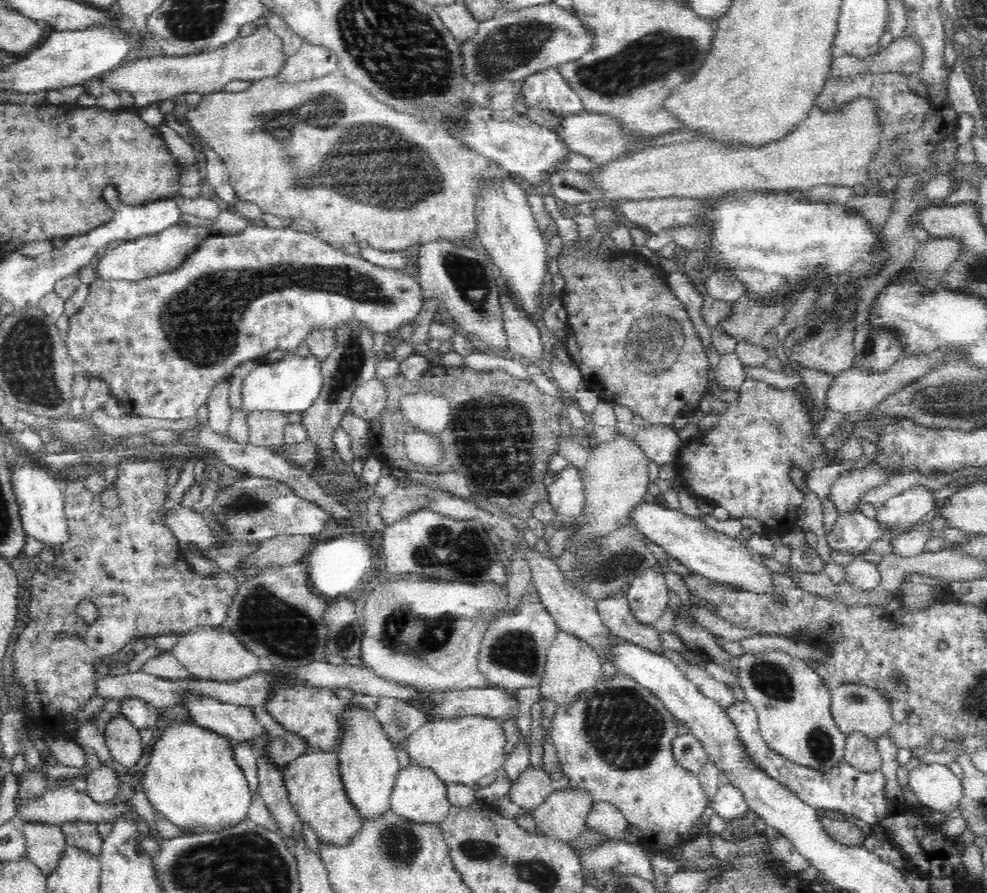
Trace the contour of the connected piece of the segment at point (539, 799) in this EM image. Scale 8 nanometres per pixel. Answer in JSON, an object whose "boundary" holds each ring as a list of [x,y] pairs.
{"boundary":[[[528,765],[514,780],[511,780],[509,799],[526,812],[538,808],[552,792],[548,772],[540,767]]]}

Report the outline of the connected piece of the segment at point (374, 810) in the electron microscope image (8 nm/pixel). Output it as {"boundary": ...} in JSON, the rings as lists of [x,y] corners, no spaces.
{"boundary":[[[356,698],[347,701],[346,710],[343,710],[338,723],[337,755],[346,792],[350,801],[362,811],[364,818],[375,817],[391,806],[389,801],[391,790],[400,770],[395,743],[386,734],[375,712],[363,708]]]}

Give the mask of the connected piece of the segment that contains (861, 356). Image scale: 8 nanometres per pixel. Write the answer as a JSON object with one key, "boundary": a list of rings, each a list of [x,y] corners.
{"boundary":[[[868,316],[856,327],[854,346],[858,354],[854,365],[882,372],[903,353],[904,339],[896,327],[874,325]]]}

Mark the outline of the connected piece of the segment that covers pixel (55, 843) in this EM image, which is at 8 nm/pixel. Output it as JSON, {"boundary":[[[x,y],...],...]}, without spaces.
{"boundary":[[[19,822],[26,846],[26,857],[48,876],[66,848],[61,827],[50,823]]]}

